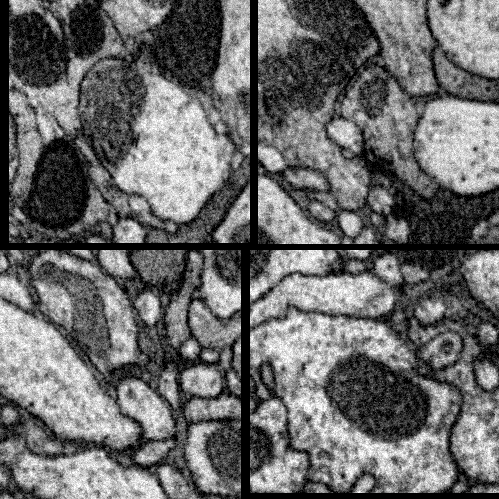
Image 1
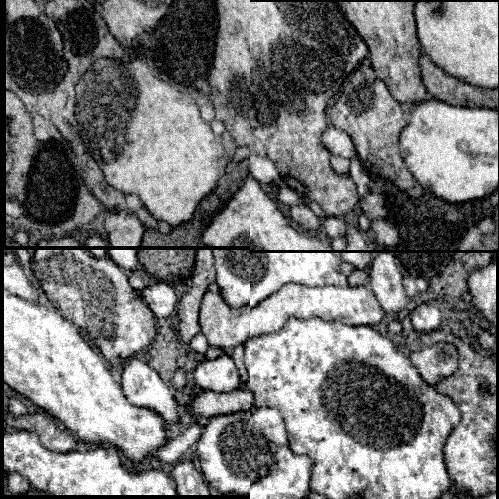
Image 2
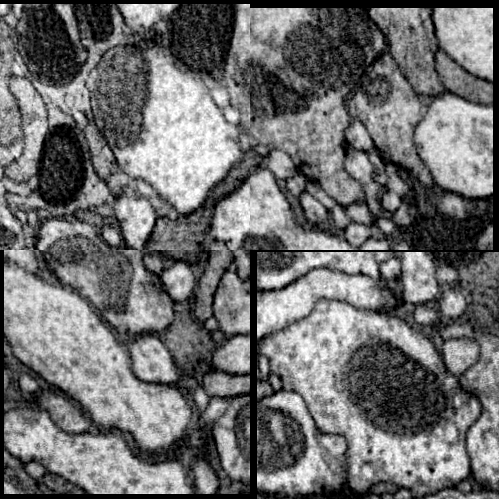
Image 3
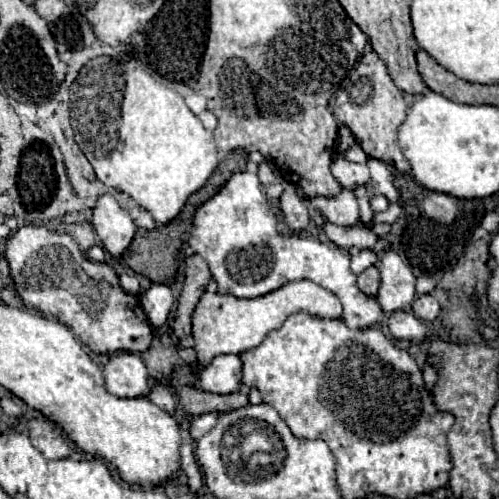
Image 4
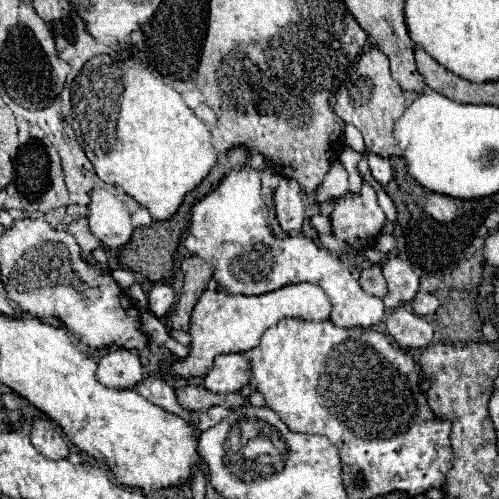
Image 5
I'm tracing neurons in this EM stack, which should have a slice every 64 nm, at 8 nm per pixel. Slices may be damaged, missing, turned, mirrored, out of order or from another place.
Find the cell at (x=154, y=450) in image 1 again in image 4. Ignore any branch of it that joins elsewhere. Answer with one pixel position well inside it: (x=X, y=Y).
(x=201, y=425)

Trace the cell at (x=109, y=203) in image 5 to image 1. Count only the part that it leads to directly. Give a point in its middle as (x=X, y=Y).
(x=129, y=235)

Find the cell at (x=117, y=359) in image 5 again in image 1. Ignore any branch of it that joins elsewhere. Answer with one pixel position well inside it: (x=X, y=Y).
(x=135, y=399)

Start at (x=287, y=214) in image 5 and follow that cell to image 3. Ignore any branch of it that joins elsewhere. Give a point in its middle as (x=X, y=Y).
(x=314, y=212)

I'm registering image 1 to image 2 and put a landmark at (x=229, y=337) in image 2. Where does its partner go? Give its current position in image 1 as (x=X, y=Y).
(x=216, y=342)

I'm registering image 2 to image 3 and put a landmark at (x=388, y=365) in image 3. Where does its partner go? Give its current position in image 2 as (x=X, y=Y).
(x=362, y=378)

